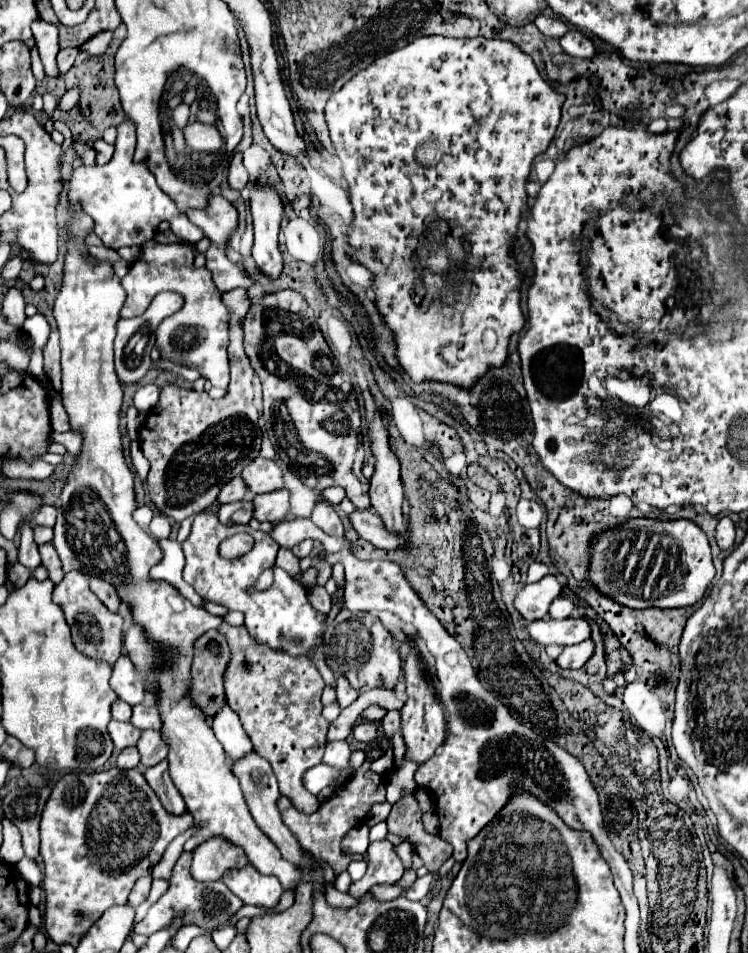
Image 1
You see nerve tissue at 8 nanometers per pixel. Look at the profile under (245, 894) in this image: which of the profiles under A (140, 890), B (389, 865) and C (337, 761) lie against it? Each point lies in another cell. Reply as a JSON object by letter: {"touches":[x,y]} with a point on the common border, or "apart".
{"A":"apart","B":"apart","C":"apart"}

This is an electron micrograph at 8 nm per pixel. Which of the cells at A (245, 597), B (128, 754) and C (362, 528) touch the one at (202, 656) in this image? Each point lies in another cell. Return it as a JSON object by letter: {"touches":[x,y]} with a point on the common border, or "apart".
{"A":"apart","B":"apart","C":"apart"}

